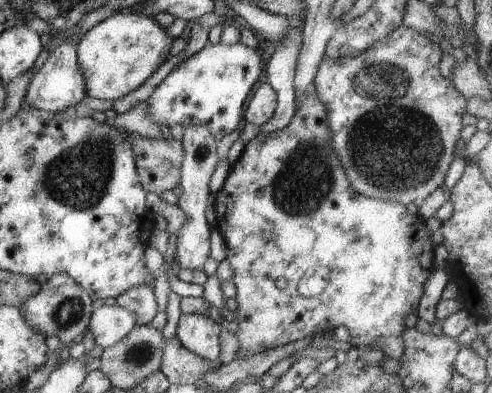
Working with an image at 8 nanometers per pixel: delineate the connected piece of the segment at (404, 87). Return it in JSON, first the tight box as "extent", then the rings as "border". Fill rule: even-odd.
{"extent":[314,25,468,208],"border":[[[401,25],[396,27],[389,35],[378,39],[369,49],[362,51],[355,57],[343,56],[339,59],[324,57],[322,59],[314,77],[314,94],[324,102],[327,108],[326,120],[328,121],[333,149],[339,156],[339,161],[344,167],[351,187],[358,194],[374,200],[385,200],[386,202],[401,204],[405,207],[409,203],[415,203],[420,208],[425,203],[425,198],[428,195],[431,195],[437,187],[442,187],[447,170],[456,158],[455,147],[457,147],[457,141],[461,137],[460,131],[463,129],[461,118],[466,113],[466,105],[468,104],[468,99],[454,88],[452,81],[441,75],[439,62],[443,54],[441,47],[430,41],[425,34]]]}

